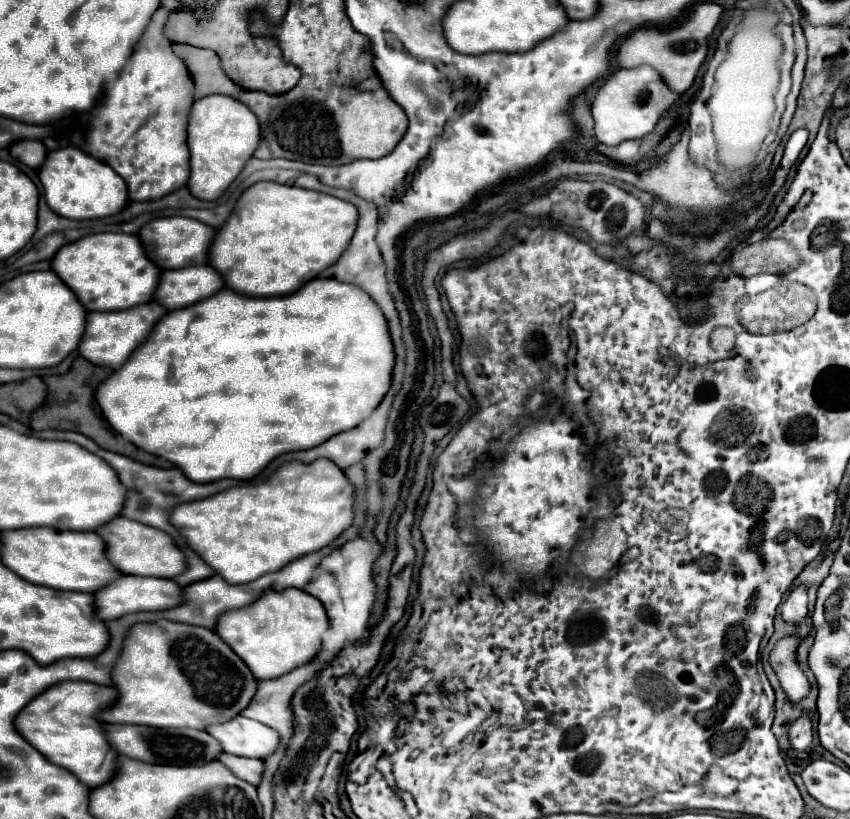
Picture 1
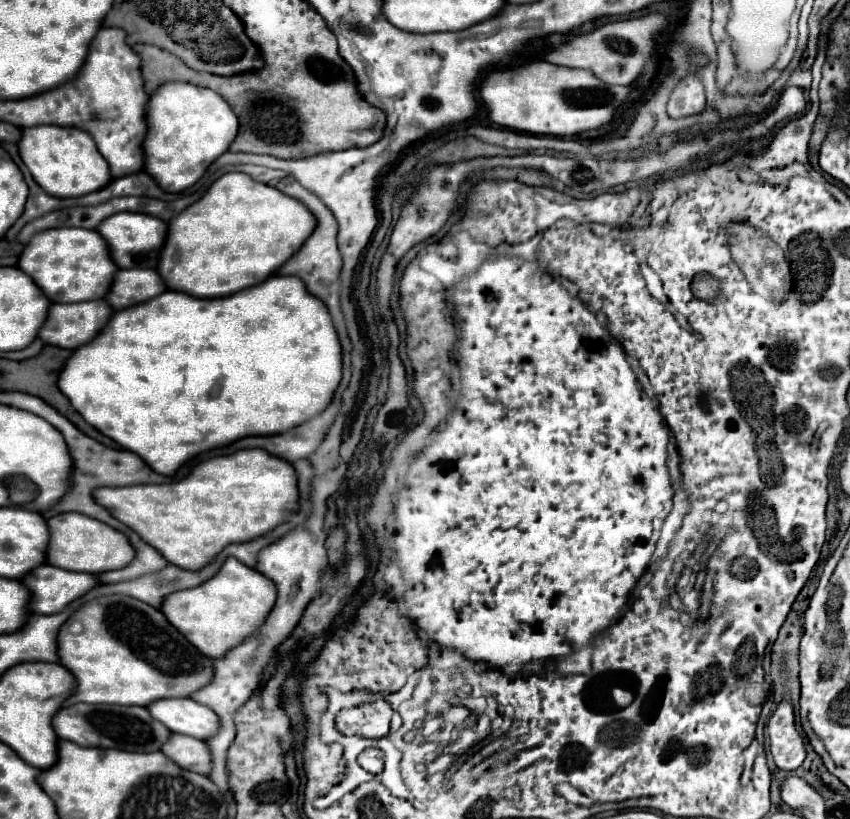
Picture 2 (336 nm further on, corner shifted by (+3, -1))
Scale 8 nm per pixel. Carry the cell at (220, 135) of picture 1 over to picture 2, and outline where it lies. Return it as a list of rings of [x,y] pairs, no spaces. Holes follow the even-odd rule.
[[[165,83],[149,99],[149,133],[145,137],[145,171],[163,191],[183,193],[193,187],[207,167],[235,141],[239,121],[233,109],[213,89],[189,83]]]

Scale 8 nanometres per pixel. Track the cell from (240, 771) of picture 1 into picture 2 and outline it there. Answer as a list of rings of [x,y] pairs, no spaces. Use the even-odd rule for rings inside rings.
[[[173,733],[161,751],[183,769],[189,769],[201,775],[211,773],[211,753],[203,741]]]

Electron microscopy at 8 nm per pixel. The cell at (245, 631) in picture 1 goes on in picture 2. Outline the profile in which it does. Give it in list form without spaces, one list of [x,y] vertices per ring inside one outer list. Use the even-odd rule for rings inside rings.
[[[229,557],[221,571],[207,583],[187,589],[183,593],[173,593],[163,601],[161,611],[203,655],[211,659],[221,659],[229,649],[235,649],[253,635],[257,627],[265,623],[269,609],[277,601],[277,587],[257,569],[241,565],[237,559]]]

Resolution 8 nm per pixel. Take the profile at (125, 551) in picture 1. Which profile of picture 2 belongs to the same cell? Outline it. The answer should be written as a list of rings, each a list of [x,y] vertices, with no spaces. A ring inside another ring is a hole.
[[[59,513],[57,517],[51,517],[47,525],[51,531],[49,565],[55,565],[67,571],[105,573],[113,569],[123,569],[135,559],[135,549],[131,547],[129,539],[121,531],[93,517],[85,517],[83,513]]]

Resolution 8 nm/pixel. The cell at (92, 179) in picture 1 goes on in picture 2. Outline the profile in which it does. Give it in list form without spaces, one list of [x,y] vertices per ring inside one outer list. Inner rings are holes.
[[[53,125],[25,129],[19,141],[19,155],[27,165],[27,169],[31,171],[33,179],[39,183],[39,187],[51,197],[59,199],[81,197],[99,191],[111,183],[107,161],[97,151],[89,133],[81,129],[53,127]]]

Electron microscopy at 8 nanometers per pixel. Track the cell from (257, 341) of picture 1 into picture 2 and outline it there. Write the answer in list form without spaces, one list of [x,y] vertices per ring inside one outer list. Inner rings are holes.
[[[273,275],[255,287],[243,289],[235,295],[221,299],[199,299],[183,291],[165,291],[161,293],[161,297],[155,297],[153,301],[145,301],[141,305],[115,311],[113,317],[109,319],[109,325],[101,331],[101,337],[97,337],[89,345],[83,345],[81,349],[75,349],[75,353],[69,357],[65,369],[59,375],[59,389],[69,397],[71,405],[83,415],[83,419],[89,425],[93,425],[105,437],[119,443],[123,449],[137,453],[153,471],[171,477],[179,471],[179,467],[183,467],[199,453],[227,447],[233,441],[239,441],[241,437],[285,433],[285,429],[293,429],[293,425],[301,425],[311,417],[315,417],[317,413],[323,413],[327,405],[333,401],[341,377],[343,377],[343,349],[339,335],[333,327],[329,309],[325,309],[325,305],[321,305],[317,297],[309,295],[305,283],[299,277]]]

